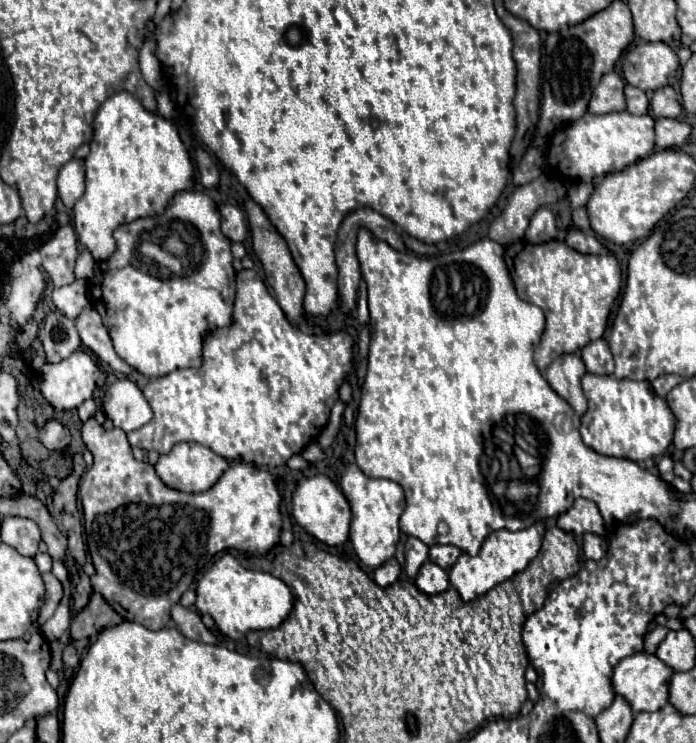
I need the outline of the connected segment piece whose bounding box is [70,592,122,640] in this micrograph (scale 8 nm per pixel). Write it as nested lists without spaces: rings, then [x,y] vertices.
[[[94,592],[90,596],[88,606],[84,606],[78,614],[74,614],[70,634],[72,634],[72,640],[86,638],[86,636],[90,638],[90,636],[98,634],[100,630],[116,626],[120,622],[122,622],[122,618],[108,606],[108,602],[100,594]]]

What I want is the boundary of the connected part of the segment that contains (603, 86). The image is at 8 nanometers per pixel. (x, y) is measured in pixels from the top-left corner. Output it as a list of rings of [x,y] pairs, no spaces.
[[[616,72],[604,74],[592,92],[592,98],[588,102],[588,112],[604,114],[604,112],[624,110],[622,90],[624,90],[624,82]]]

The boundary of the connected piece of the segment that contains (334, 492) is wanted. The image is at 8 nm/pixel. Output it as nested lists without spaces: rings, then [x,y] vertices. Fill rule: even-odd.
[[[318,474],[318,476],[312,476],[312,478],[304,480],[302,484],[298,484],[298,488],[292,496],[292,514],[306,532],[310,532],[312,536],[316,536],[320,542],[324,542],[328,546],[340,546],[348,540],[350,522],[352,522],[350,504],[346,500],[346,496],[340,492],[340,488],[328,476]]]

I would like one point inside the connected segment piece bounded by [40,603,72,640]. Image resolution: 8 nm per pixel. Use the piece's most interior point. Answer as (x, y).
(58, 624)

